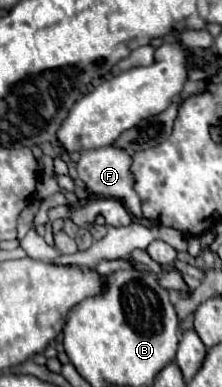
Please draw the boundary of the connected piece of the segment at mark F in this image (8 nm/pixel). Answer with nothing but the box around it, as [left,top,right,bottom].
[78,145,142,219]

